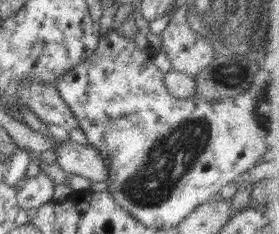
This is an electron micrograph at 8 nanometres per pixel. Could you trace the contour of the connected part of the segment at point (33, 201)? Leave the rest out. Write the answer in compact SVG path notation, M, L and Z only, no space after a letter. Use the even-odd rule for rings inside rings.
M41 167L33 170L30 175L18 186L17 202L24 209L34 209L48 203L54 195L56 183Z

